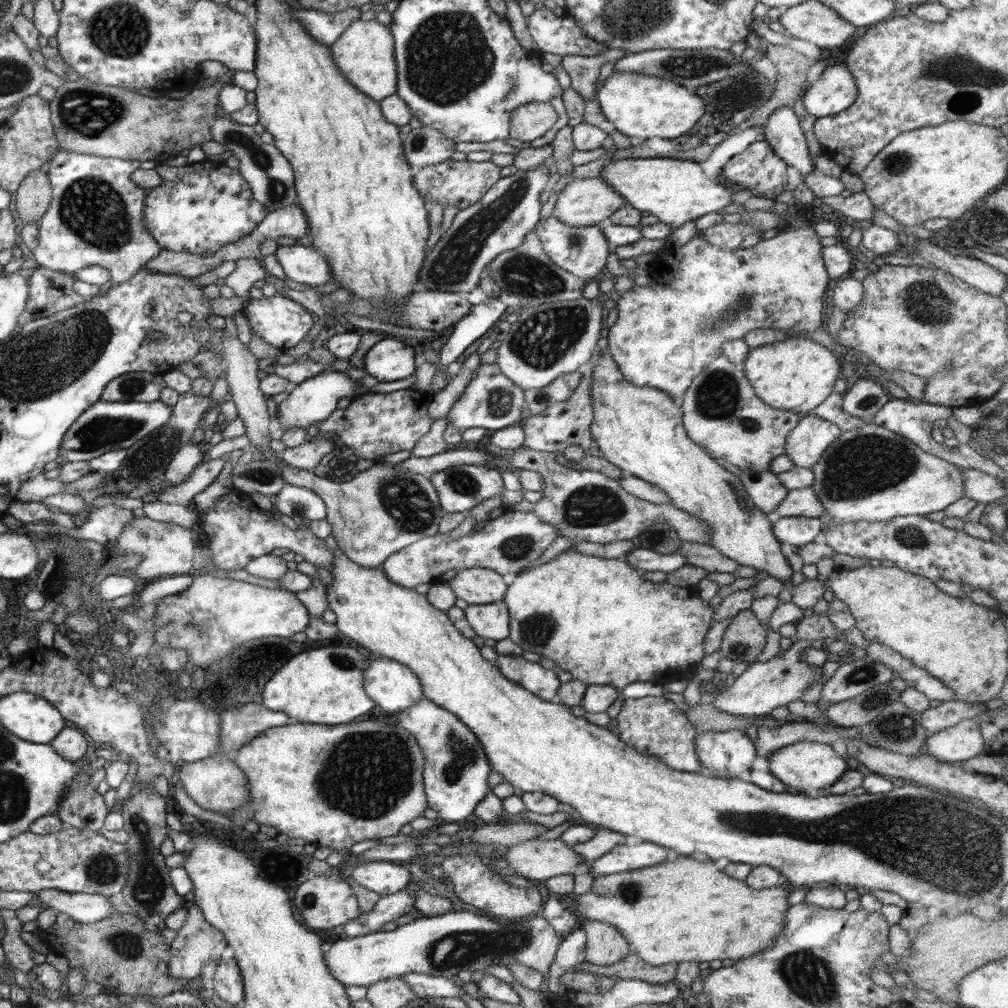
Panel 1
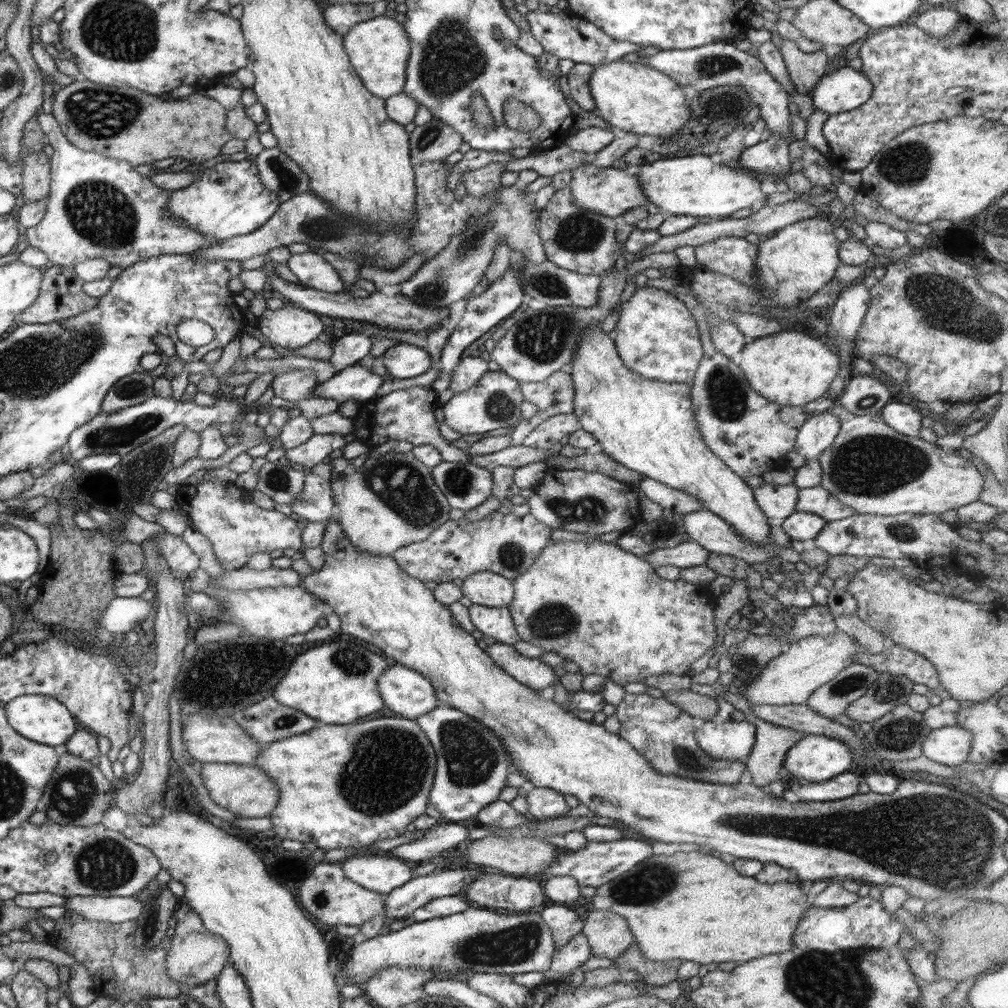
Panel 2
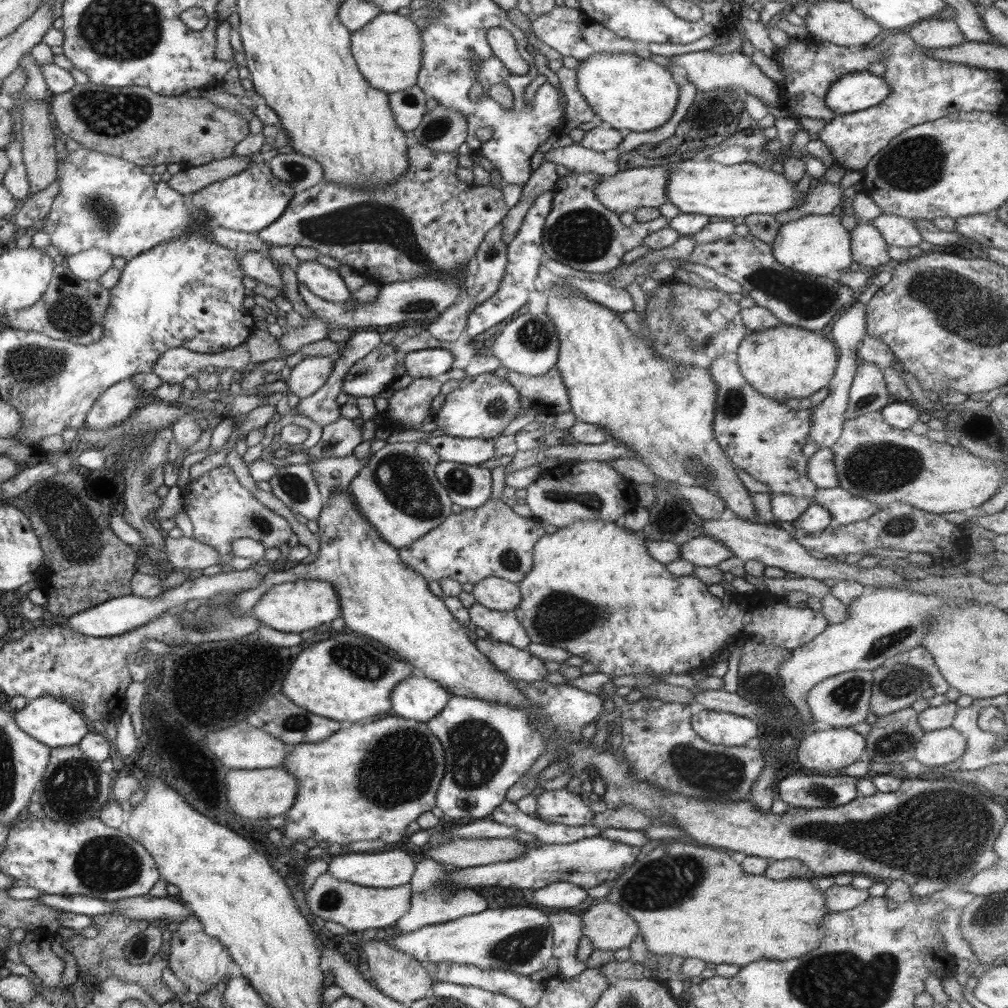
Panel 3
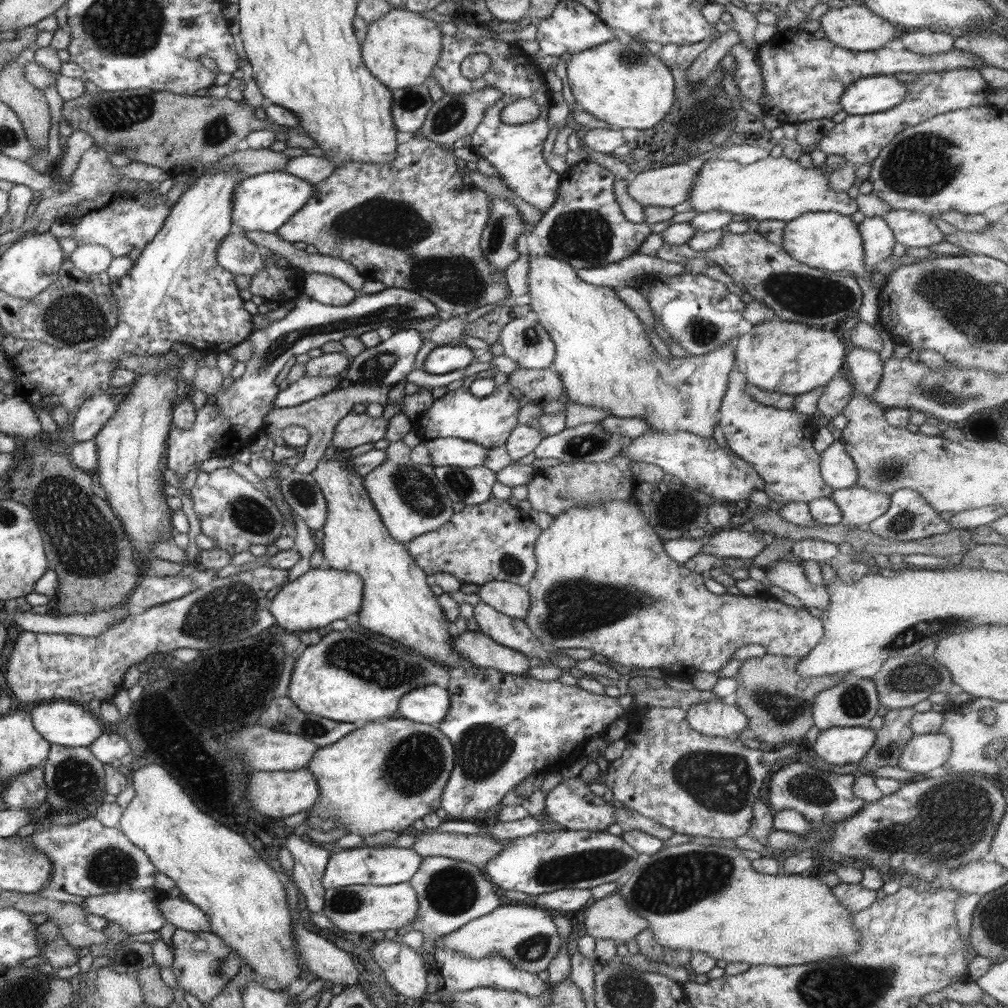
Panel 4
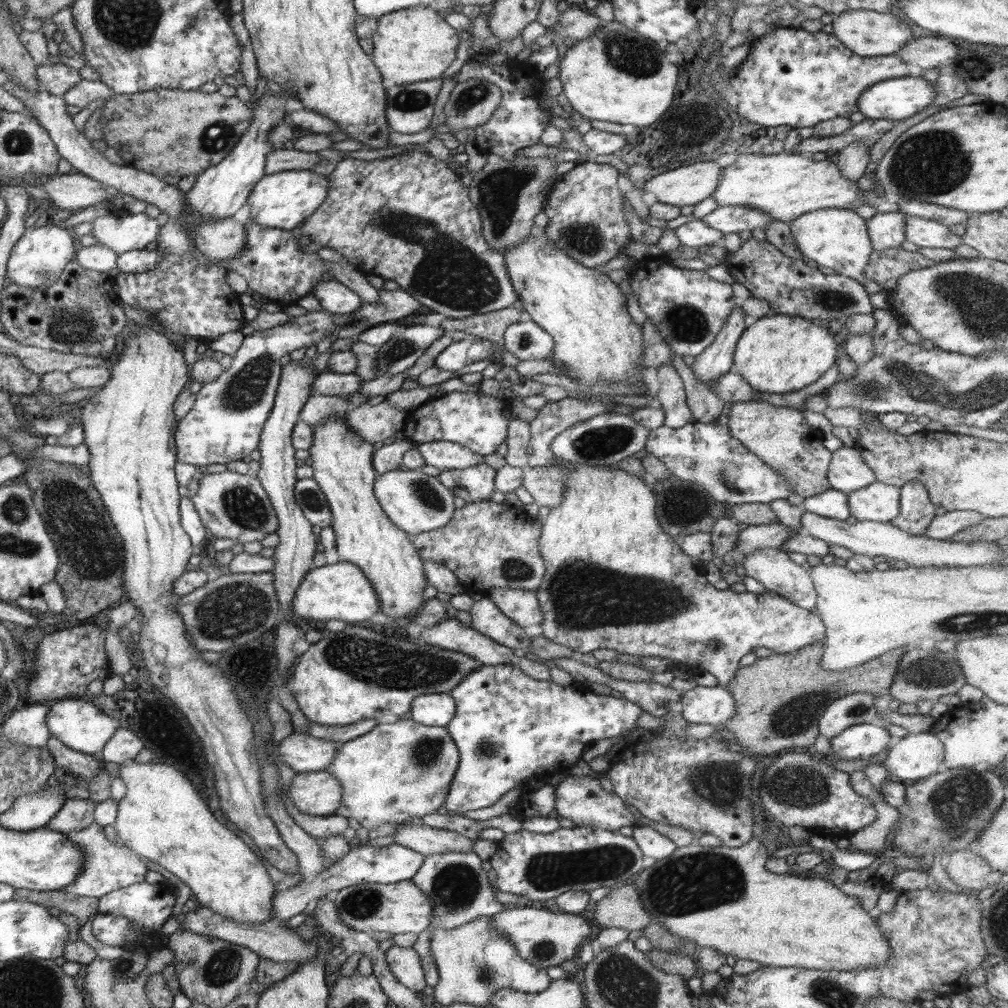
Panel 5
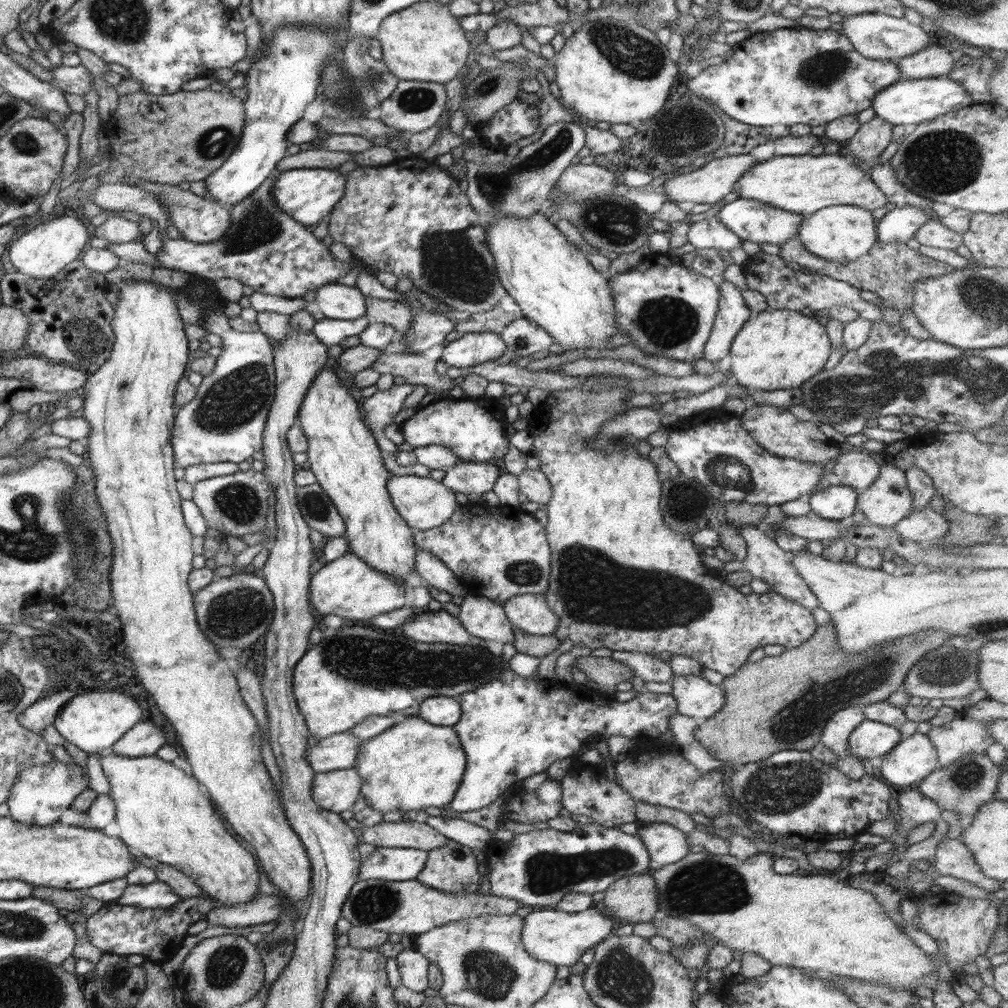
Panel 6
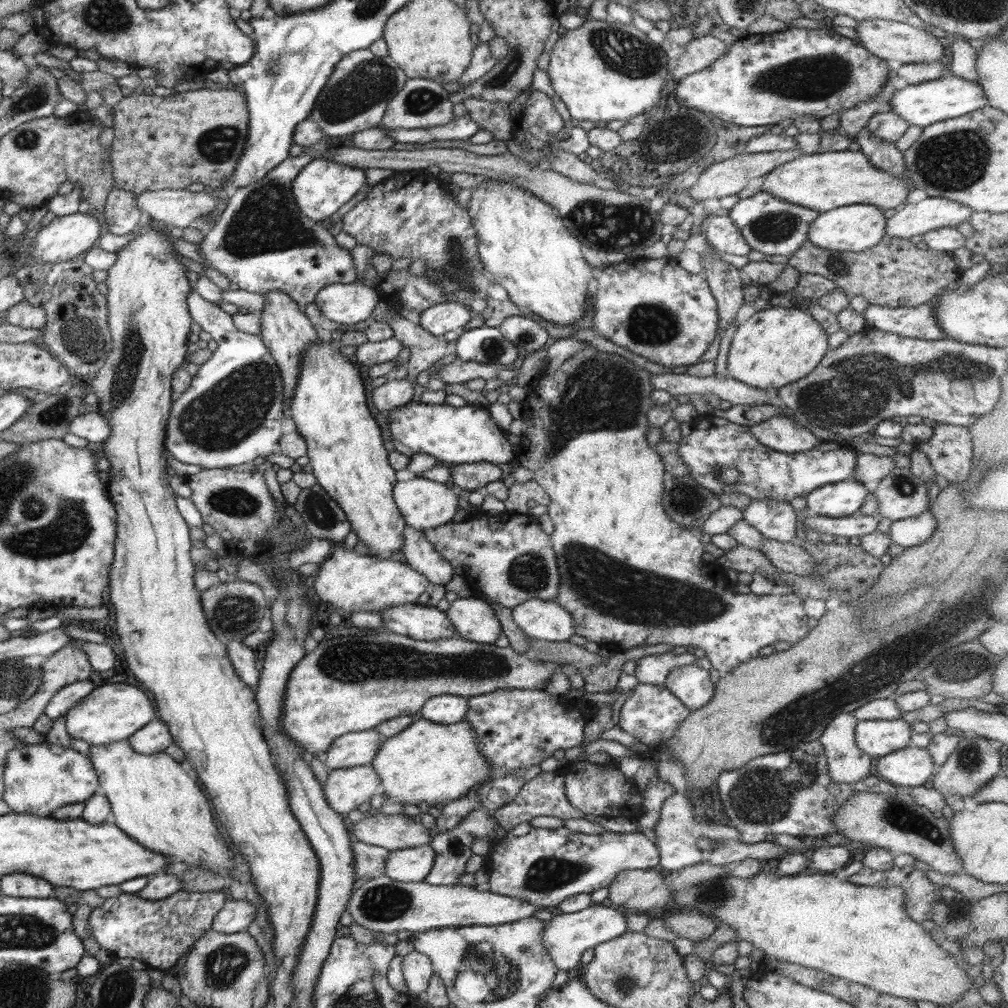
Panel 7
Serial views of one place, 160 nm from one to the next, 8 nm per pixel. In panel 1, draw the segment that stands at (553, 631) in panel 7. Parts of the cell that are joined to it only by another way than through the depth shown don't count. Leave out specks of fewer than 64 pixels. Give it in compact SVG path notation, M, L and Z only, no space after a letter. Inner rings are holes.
M487 568L459 570L448 583L457 598L469 605L500 602L508 588L501 574Z

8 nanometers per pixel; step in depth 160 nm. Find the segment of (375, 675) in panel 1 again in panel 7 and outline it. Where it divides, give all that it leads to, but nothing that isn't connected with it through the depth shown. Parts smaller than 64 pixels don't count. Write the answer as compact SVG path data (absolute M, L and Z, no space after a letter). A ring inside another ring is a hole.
M440 694L430 698L421 709L421 718L436 722L436 724L451 725L465 720L468 712L466 697L454 697L450 694Z

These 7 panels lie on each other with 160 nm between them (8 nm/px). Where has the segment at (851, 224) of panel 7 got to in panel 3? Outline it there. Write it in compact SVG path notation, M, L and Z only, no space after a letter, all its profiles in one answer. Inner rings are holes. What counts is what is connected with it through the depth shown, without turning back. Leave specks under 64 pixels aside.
M838 212L832 215L805 215L796 222L780 225L770 245L774 258L794 272L808 276L837 275L854 265L850 235L851 232L842 225Z

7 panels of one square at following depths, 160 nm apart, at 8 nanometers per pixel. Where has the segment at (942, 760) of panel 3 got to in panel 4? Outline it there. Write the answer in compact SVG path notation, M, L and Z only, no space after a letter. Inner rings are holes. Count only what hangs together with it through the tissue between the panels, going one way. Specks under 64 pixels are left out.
M944 733L915 734L912 740L903 748L900 760L896 766L906 771L910 778L914 778L912 774L941 772L943 765L950 758L952 745L952 739Z

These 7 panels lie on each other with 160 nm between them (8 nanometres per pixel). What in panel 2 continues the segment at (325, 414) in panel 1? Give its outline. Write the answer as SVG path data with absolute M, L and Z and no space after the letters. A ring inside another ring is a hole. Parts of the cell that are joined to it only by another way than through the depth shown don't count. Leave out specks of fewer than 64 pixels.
M359 364L343 368L327 381L322 381L313 394L320 398L330 398L338 403L350 401L363 402L376 397L382 386L382 376L372 373L370 367Z

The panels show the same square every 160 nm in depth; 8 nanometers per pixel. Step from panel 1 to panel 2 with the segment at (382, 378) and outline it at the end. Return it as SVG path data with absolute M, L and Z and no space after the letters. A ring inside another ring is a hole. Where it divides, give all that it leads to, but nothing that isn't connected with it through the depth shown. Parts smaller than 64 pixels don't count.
M395 342L384 352L384 366L392 378L414 378L433 365L431 356L410 343Z

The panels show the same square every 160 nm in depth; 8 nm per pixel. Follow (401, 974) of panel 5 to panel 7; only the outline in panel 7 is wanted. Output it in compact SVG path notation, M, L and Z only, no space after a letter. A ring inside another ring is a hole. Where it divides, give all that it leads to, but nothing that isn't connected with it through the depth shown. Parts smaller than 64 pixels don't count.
M413 951L403 956L403 976L408 986L407 994L413 999L424 994L434 974L433 964L425 954Z

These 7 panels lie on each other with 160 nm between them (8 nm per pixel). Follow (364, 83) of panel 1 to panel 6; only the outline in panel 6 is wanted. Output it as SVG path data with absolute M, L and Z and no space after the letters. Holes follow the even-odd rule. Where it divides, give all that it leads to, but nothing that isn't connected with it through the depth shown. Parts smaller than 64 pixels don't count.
M418 2L410 8L389 14L373 38L380 41L383 54L381 60L393 76L399 80L430 81L443 85L450 82L466 66L471 49L471 42L464 35L465 30L457 22L457 17L449 11L446 4Z

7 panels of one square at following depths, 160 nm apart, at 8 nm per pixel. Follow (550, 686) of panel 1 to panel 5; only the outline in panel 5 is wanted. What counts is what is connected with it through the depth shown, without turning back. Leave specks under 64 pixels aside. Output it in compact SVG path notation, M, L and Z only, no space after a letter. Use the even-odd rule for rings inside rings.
M446 617L432 627L424 628L420 638L428 645L466 654L487 666L516 662L511 648L504 647L480 634L457 618Z

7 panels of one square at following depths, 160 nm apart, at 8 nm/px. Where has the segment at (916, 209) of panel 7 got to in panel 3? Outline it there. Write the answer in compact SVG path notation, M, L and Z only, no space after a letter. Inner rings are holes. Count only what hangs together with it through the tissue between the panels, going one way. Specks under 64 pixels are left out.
M869 221L860 222L852 230L850 238L854 264L864 264L871 269L893 264L887 242Z

